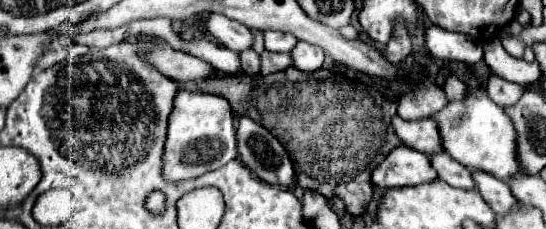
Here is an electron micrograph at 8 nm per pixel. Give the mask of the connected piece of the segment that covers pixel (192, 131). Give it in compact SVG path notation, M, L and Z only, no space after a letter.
M181 90L175 98L173 114L169 116L169 132L165 144L165 178L185 180L197 178L209 170L225 166L237 158L237 140L233 126L231 104L223 96Z

